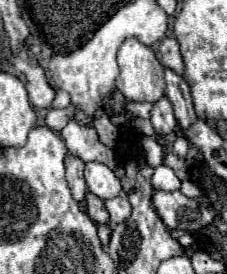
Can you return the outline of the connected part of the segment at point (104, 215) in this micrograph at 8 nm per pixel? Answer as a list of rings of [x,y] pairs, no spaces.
[[[86,194],[86,202],[88,202],[88,216],[96,222],[96,224],[108,224],[108,212],[104,208],[104,202],[100,198],[96,198],[94,194]]]

